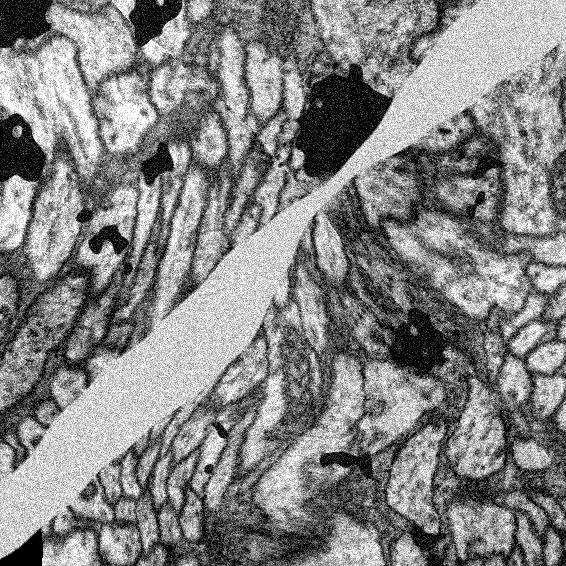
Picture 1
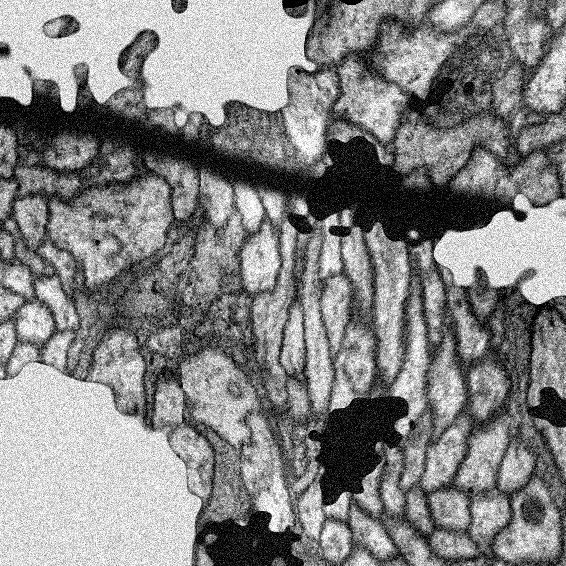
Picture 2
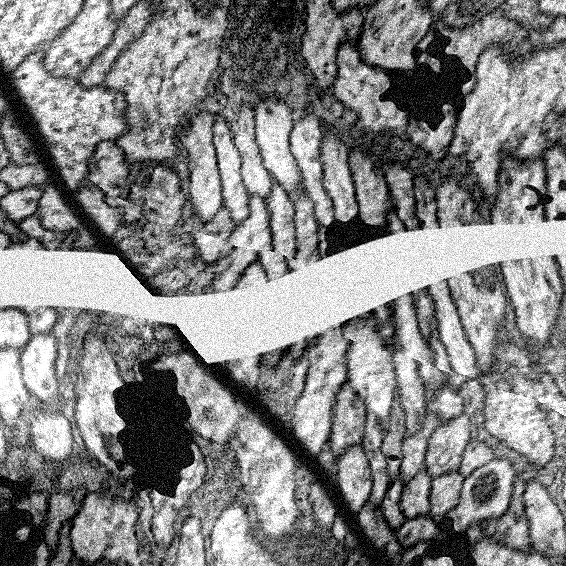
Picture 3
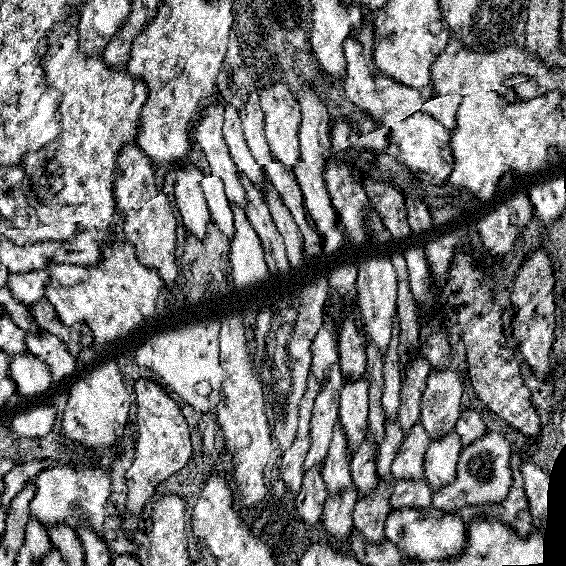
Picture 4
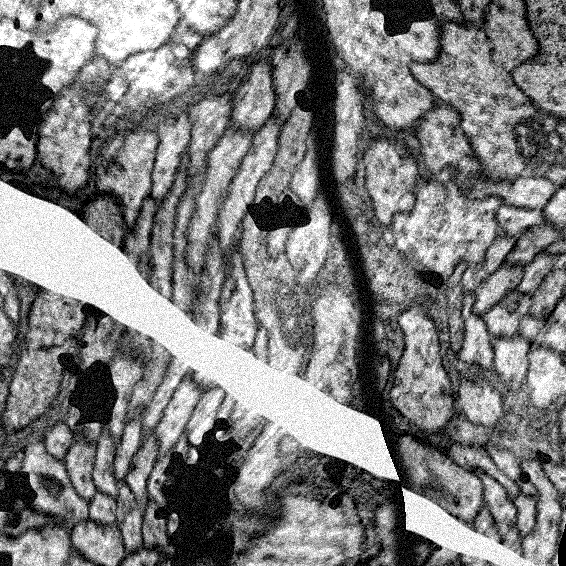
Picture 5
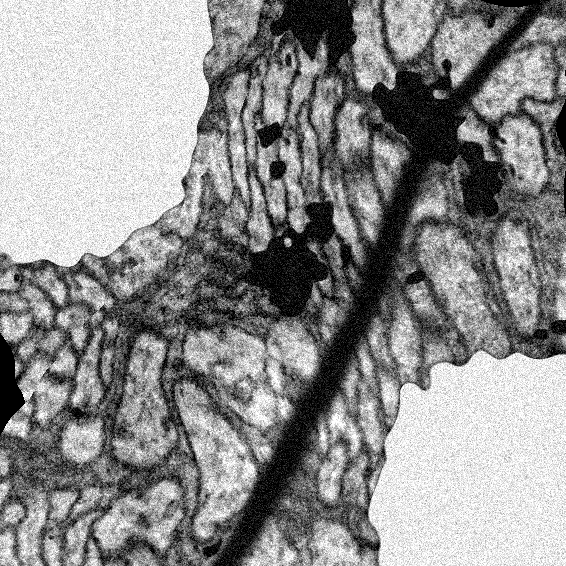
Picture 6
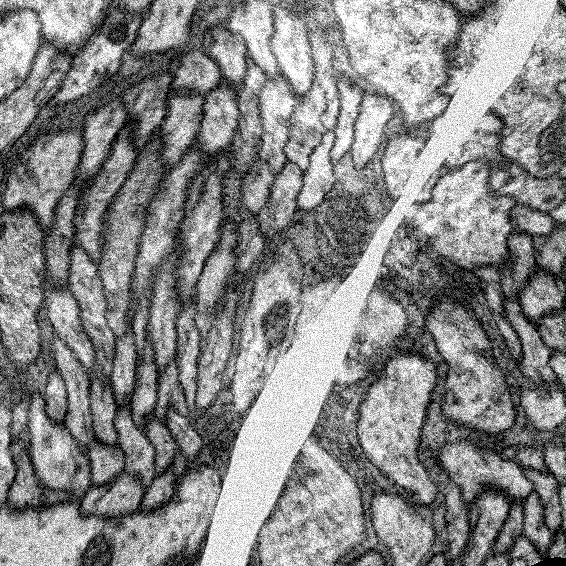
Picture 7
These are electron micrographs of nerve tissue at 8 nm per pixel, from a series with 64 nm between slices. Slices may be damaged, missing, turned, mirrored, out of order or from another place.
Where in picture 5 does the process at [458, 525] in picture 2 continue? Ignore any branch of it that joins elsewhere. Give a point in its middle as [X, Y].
[104, 480]

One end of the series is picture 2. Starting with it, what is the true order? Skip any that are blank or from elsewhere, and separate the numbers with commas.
2, 3, 4, 1, 5, 6, 7

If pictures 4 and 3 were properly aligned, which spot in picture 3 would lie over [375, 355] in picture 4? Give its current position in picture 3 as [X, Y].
[373, 412]

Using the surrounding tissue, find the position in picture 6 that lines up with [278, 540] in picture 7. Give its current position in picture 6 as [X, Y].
[288, 559]

